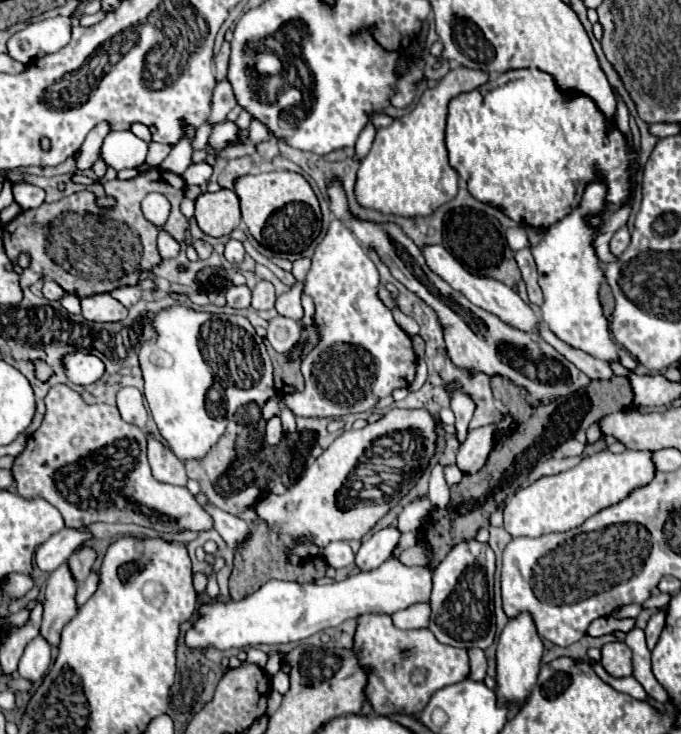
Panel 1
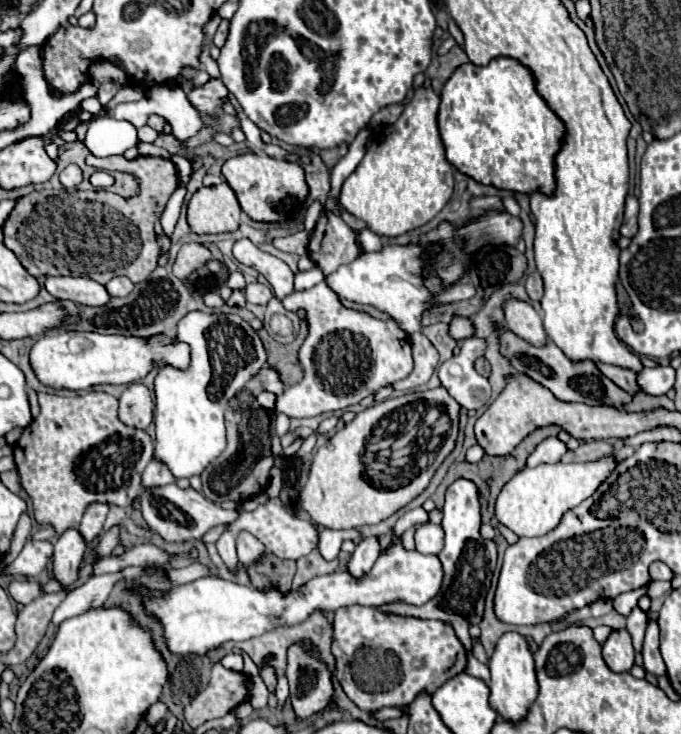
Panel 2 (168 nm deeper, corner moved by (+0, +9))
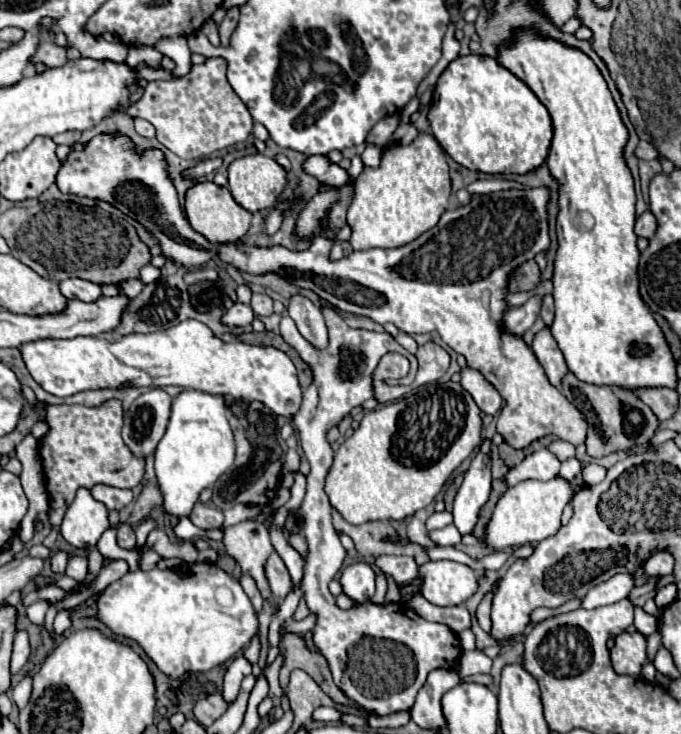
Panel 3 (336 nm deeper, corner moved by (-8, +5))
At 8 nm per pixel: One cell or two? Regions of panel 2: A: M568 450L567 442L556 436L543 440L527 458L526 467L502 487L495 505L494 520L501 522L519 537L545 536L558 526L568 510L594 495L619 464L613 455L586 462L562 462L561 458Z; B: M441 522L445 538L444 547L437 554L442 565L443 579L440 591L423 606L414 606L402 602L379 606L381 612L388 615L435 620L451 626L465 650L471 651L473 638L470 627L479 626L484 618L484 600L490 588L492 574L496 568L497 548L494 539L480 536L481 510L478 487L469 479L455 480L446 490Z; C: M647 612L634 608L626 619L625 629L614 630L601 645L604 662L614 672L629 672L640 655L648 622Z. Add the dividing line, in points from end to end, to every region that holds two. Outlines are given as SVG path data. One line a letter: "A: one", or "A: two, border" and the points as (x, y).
A: two, border (561, 461), (554, 463), (545, 462), (533, 467), (526, 467)
B: one
C: two, border (625, 629), (630, 636), (633, 650), (637, 654)

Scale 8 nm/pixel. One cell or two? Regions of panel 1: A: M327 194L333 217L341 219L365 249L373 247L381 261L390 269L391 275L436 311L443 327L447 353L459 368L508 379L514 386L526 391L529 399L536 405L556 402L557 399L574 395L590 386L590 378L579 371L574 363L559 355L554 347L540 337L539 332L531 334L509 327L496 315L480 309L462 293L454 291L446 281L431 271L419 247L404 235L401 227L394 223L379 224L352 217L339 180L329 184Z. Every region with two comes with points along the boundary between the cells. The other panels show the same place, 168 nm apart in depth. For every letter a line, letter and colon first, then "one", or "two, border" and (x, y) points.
A: one

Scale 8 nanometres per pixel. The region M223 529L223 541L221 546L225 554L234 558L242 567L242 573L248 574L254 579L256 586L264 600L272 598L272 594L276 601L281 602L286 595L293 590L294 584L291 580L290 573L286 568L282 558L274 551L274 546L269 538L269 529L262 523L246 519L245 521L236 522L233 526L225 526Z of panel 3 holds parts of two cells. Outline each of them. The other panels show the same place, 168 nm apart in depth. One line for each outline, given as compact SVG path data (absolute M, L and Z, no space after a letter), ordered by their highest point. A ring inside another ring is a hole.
M249 519L222 529L223 552L236 560L242 567L243 574L248 574L254 579L264 600L272 598L272 590L265 573L267 559L275 552L269 538L269 529L263 523Z
M276 551L272 552L271 556L267 559L265 573L274 598L276 598L276 601L281 602L293 590L294 584L286 564L284 564Z

